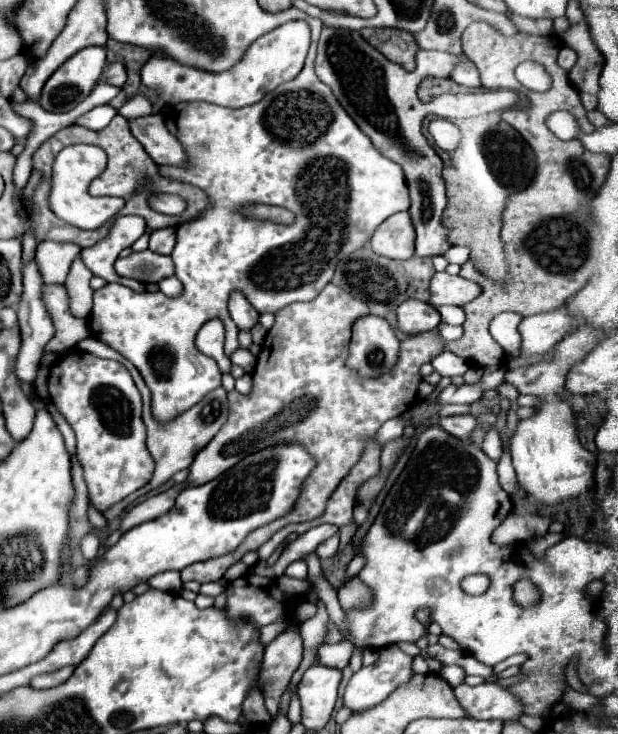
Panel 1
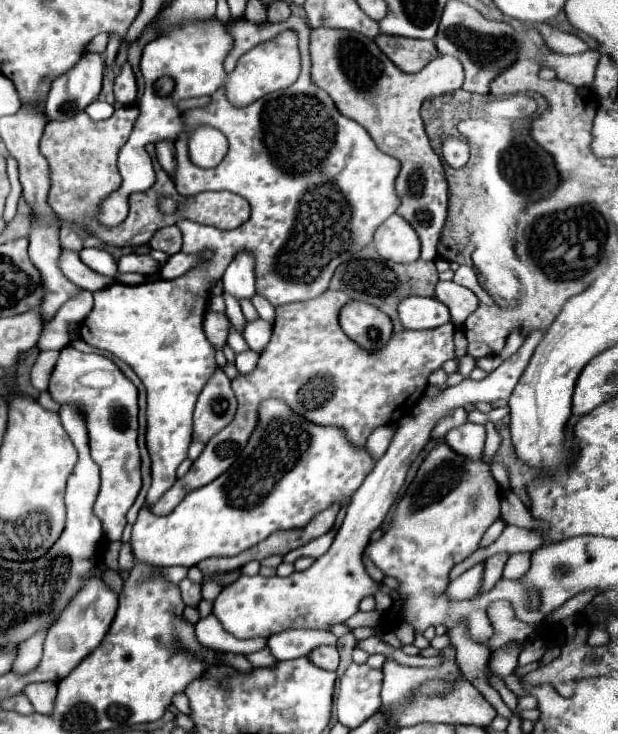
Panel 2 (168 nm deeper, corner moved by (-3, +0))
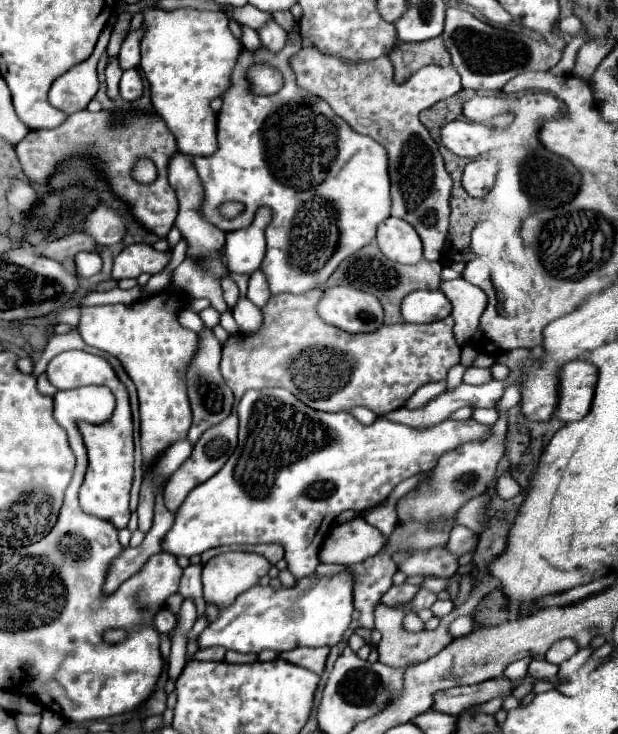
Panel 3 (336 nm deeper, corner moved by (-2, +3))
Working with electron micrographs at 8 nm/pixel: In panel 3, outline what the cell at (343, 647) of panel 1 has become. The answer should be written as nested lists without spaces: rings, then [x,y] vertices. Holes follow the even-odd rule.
[[[302,647],[296,651],[278,653],[276,659],[284,659],[288,663],[294,663],[298,667],[304,667],[304,669],[310,669],[310,671],[316,671],[318,675],[322,675],[328,651],[330,651],[328,647]]]

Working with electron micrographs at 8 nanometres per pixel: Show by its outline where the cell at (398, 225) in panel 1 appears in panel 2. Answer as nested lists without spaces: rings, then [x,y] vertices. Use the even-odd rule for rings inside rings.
[[[391,214],[377,230],[375,230],[375,248],[385,260],[393,262],[413,262],[419,258],[419,238],[417,232],[401,218],[399,214]]]

